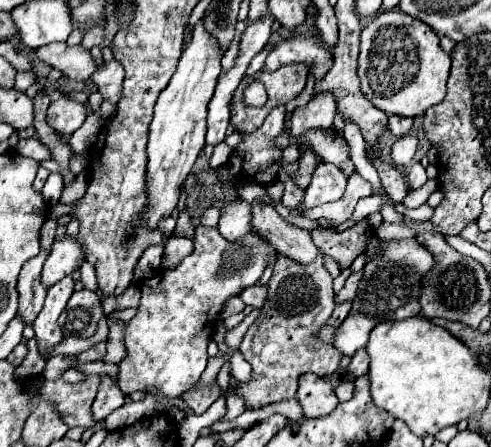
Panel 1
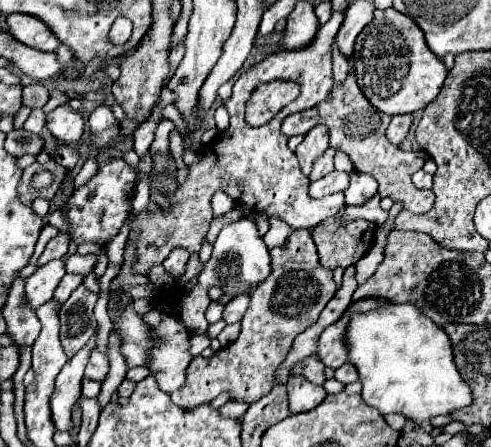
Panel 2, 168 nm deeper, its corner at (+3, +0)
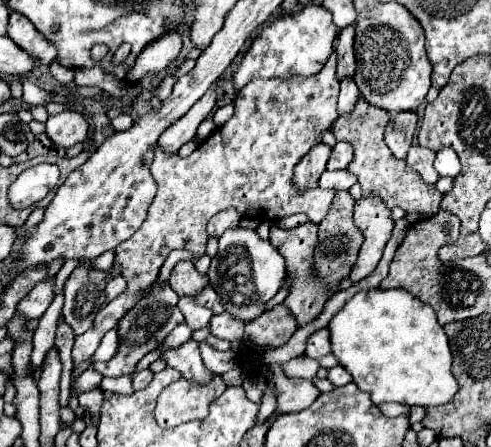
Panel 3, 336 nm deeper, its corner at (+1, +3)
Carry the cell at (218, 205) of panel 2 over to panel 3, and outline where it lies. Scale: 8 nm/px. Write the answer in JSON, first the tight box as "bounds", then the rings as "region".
{"bounds":[207,210,239,236],"region":[[[221,210],[219,214],[215,214],[209,224],[207,224],[207,232],[209,236],[221,236],[227,228],[237,228],[239,226],[239,212],[237,210]]]}

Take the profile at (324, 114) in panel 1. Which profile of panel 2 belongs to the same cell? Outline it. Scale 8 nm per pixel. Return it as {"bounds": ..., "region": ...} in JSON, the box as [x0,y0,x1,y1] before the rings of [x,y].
{"bounds":[295,125,329,177],"region":[[[317,125],[313,127],[307,135],[305,141],[295,149],[295,155],[299,159],[301,171],[309,177],[311,169],[313,169],[313,161],[315,157],[321,157],[321,153],[325,153],[329,147],[329,135],[325,131],[325,125]]]}

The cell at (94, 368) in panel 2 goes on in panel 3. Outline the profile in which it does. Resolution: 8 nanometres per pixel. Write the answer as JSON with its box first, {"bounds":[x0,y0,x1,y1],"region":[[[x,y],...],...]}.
{"bounds":[91,284,183,378],"region":[[[169,284],[165,286],[157,286],[155,292],[145,298],[139,300],[135,304],[135,310],[129,310],[121,320],[119,320],[119,330],[127,330],[125,336],[121,336],[121,344],[119,350],[115,354],[115,358],[111,358],[109,362],[91,362],[91,368],[97,370],[103,376],[111,376],[111,378],[119,378],[125,374],[131,374],[133,368],[137,366],[137,362],[151,352],[157,344],[161,344],[165,340],[165,336],[179,324],[183,322],[183,314],[177,308],[177,300],[179,296],[169,288]]]}

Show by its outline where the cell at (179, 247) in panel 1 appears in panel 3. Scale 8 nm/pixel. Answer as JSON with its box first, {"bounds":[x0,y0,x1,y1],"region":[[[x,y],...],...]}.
{"bounds":[169,262,209,296],"region":[[[177,262],[173,272],[171,272],[171,280],[169,280],[171,288],[183,296],[195,296],[203,286],[209,284],[209,278],[205,274],[199,274],[195,270],[193,262]]]}

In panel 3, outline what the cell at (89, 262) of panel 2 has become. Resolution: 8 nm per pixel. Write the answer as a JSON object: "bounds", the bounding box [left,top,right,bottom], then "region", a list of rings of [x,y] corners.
{"bounds":[31,291,64,371],"region":[[[63,291],[55,296],[43,317],[39,320],[39,325],[33,335],[33,350],[31,363],[33,371],[36,371],[42,364],[47,351],[54,346],[55,334],[57,331],[57,320],[61,316],[64,305]]]}

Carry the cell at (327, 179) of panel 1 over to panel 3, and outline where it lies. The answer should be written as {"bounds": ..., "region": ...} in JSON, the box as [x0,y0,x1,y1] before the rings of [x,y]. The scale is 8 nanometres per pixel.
{"bounds":[319,170,357,190],"region":[[[325,170],[321,174],[319,186],[321,188],[333,188],[333,190],[349,190],[355,182],[357,182],[357,178],[353,174],[349,174],[347,170],[339,170],[339,172]]]}

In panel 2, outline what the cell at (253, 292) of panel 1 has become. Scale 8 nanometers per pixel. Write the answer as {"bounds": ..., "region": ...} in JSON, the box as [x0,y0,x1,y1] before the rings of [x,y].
{"bounds":[223,295,249,325],"region":[[[239,295],[235,299],[231,299],[227,305],[225,305],[225,311],[223,311],[223,321],[227,325],[231,323],[239,323],[247,311],[247,305],[249,305],[249,295]]]}

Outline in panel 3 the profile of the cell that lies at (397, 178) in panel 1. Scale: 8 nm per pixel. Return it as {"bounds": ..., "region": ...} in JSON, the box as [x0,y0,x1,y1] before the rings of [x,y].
{"bounds":[331,96,443,216],"region":[[[359,96],[353,112],[337,116],[337,120],[331,126],[331,134],[335,136],[337,142],[349,142],[353,146],[353,160],[347,166],[347,170],[357,176],[357,180],[363,188],[363,194],[375,192],[383,198],[383,202],[389,208],[399,206],[407,214],[421,212],[421,214],[433,216],[439,210],[439,202],[443,196],[435,190],[435,186],[425,184],[423,178],[417,172],[413,172],[405,160],[397,160],[393,156],[393,152],[387,148],[387,144],[383,140],[383,132],[385,132],[385,126],[389,124],[389,120],[391,120],[391,116],[387,110],[379,110],[379,108],[367,104]]]}

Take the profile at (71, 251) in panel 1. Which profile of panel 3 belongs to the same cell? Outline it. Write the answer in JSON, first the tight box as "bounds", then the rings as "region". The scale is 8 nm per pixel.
{"bounds":[17,280,55,320],"region":[[[43,280],[35,284],[35,288],[19,302],[17,312],[21,312],[25,318],[39,320],[53,302],[53,298],[55,298],[55,280]]]}

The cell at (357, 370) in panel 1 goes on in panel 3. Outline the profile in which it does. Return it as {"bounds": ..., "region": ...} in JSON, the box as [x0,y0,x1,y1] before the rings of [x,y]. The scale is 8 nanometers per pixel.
{"bounds":[327,366,353,386],"region":[[[335,366],[329,370],[329,376],[327,376],[335,386],[343,386],[343,384],[349,384],[353,378],[351,374],[343,368],[343,366]]]}

